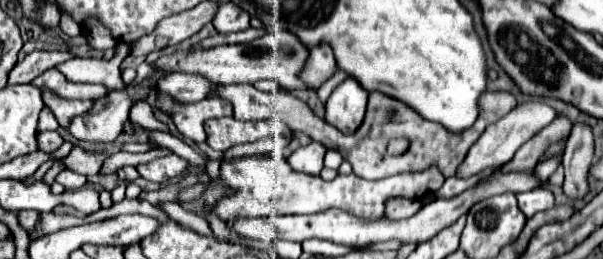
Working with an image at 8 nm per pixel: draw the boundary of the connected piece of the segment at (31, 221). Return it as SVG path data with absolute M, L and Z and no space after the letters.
M20 210L20 212L16 212L16 216L18 216L20 226L30 234L32 228L38 226L38 216L40 216L40 212L38 212L38 210Z

